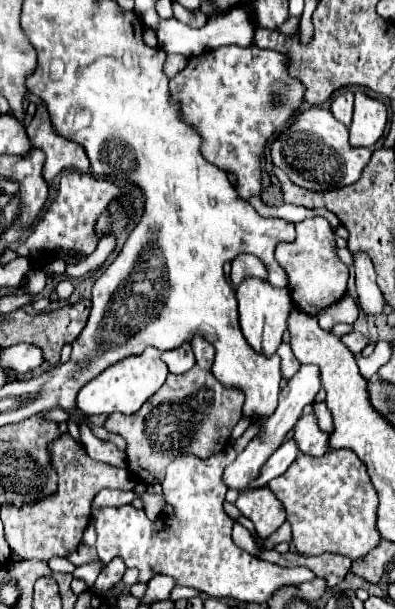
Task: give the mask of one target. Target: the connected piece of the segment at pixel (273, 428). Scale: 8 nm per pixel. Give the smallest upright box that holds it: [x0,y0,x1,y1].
[224,366,320,490]

